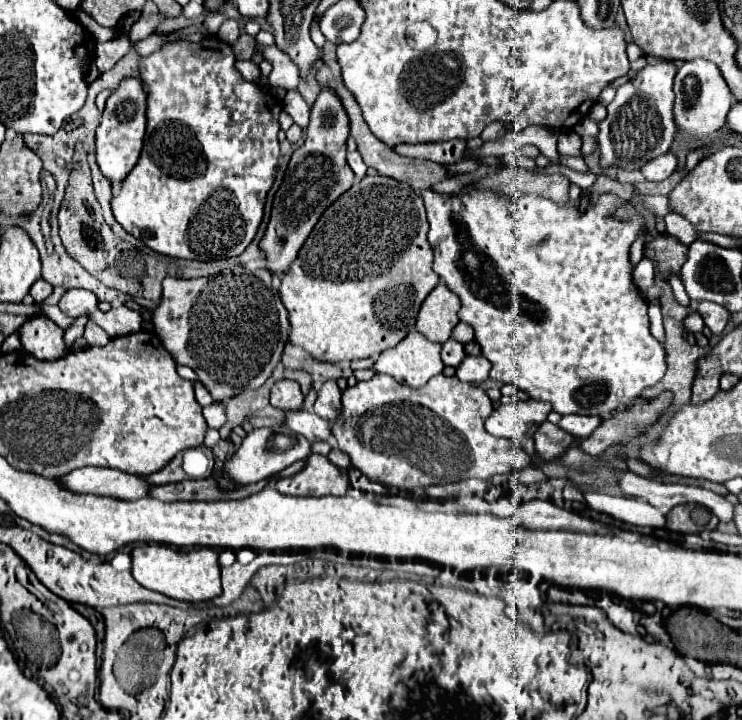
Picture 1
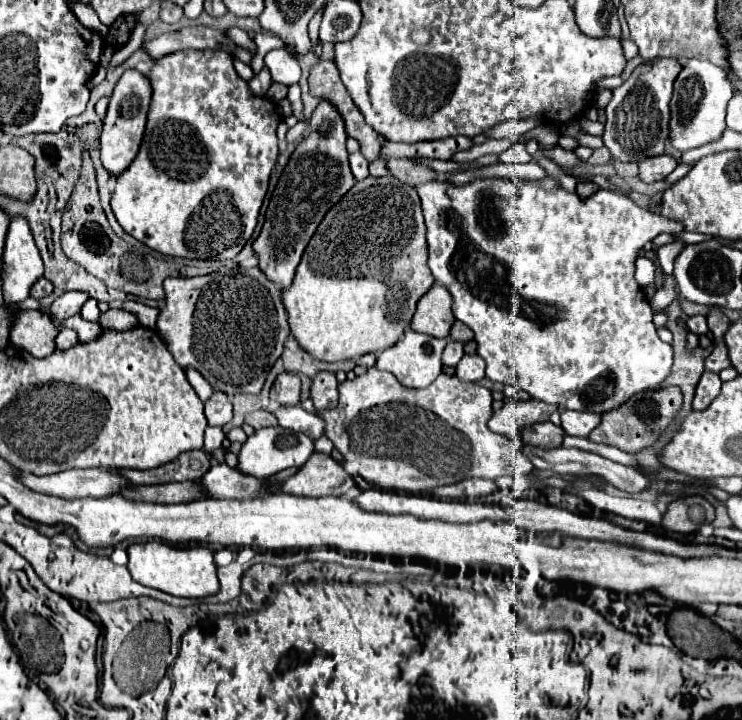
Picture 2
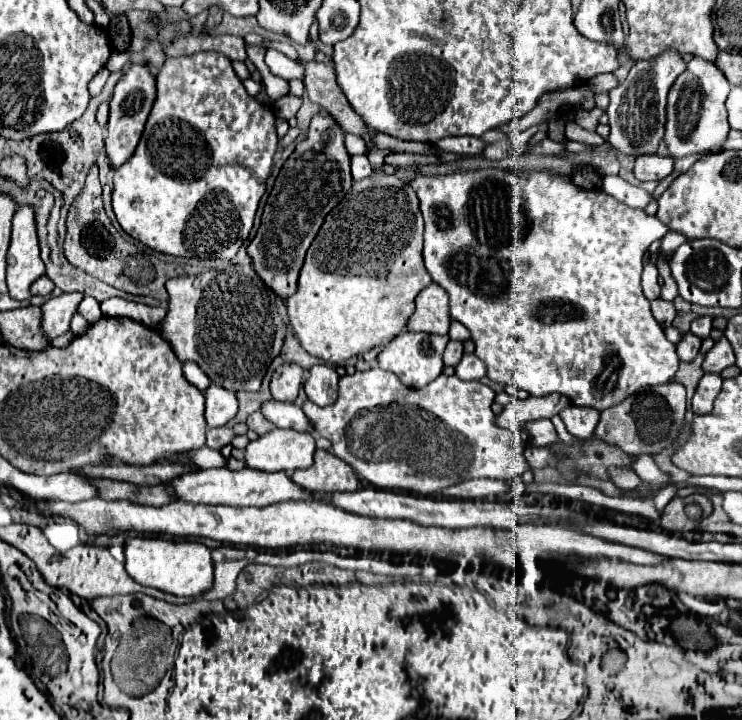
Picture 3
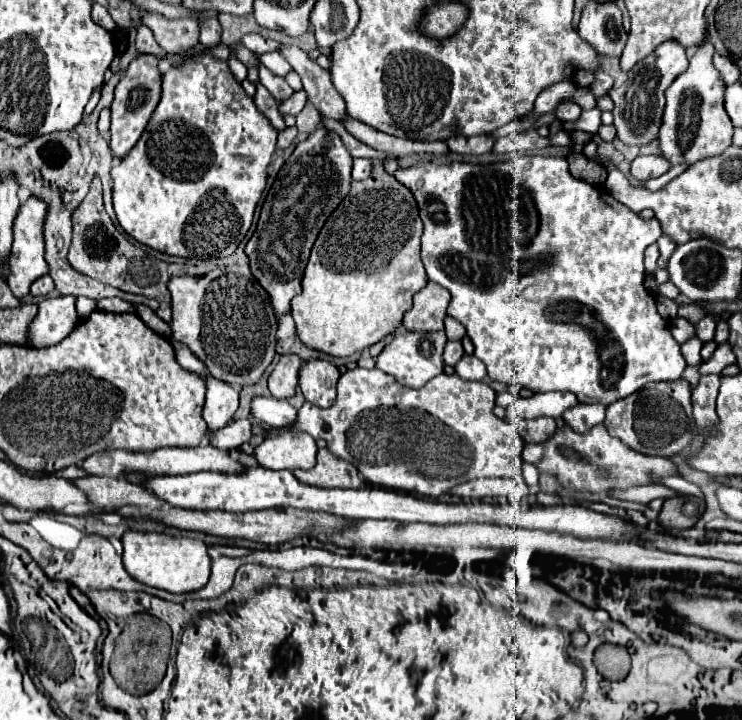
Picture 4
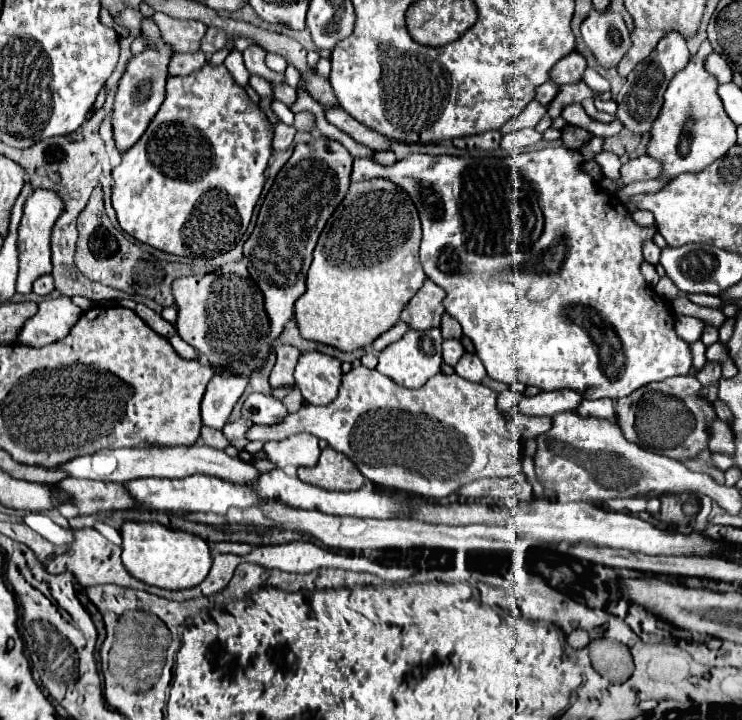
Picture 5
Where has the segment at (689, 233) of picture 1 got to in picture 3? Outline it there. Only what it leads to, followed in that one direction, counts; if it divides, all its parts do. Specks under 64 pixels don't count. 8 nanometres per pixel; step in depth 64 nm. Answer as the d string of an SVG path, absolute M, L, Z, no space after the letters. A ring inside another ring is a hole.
M484 168L484 170L458 170L458 172L452 172L452 174L416 174L414 178L408 180L408 184L416 190L418 198L420 198L420 210L422 210L422 216L424 216L424 222L426 222L426 230L424 230L424 264L426 264L426 270L430 272L432 280L436 284L440 284L448 294L450 294L450 314L454 320L462 322L468 330L470 330L470 336L476 344L476 356L484 360L486 364L486 370L488 370L488 378L494 380L494 382L500 382L500 384L514 384L526 392L530 392L532 396L546 396L546 394L552 394L552 392L558 392L558 394L564 394L572 400L572 404L576 406L592 406L592 408L598 408L598 410L606 410L618 402L622 402L624 398L628 398L630 394L634 394L636 390L644 388L644 386L656 386L656 384L664 384L664 382L670 382L676 372L678 372L678 366L680 366L680 358L676 354L676 344L668 342L666 334L664 334L664 328L656 322L652 310L650 310L650 300L644 296L642 292L642 286L640 286L640 276L642 276L642 258L644 258L644 252L646 248L654 242L654 240L660 240L668 228L656 218L656 216L648 216L644 210L636 210L636 208L630 208L614 198L610 198L604 190L584 190L580 186L576 186L566 174L562 172L556 172L556 170L548 170L548 168L538 168L538 170L530 170L530 172L514 172L512 168ZM530 184L530 204L522 204L522 190L524 186Z

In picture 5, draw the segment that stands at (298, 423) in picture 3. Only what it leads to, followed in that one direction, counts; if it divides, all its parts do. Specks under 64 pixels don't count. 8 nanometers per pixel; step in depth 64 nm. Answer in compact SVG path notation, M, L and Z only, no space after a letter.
M250 394L242 404L242 418L254 424L276 424L286 416L280 400L266 394Z

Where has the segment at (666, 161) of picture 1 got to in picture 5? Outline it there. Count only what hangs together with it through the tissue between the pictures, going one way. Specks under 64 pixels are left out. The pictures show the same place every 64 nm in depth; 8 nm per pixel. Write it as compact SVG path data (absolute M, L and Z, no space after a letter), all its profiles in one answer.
M636 156L636 158L630 158L630 160L624 162L622 168L620 168L622 184L644 182L644 180L656 178L658 174L660 174L660 164L658 164L654 158L648 158L648 156Z

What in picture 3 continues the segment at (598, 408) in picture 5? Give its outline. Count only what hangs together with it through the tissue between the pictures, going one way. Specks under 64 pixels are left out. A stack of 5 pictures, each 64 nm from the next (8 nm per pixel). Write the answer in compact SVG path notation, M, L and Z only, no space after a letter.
M568 406L560 412L566 430L576 438L590 438L600 420L600 410L590 410L586 406Z

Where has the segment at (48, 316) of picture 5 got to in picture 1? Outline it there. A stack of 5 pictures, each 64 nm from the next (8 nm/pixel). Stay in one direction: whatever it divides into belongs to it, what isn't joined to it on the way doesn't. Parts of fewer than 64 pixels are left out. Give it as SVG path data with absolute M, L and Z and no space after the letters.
M68 290L60 302L58 302L58 308L66 314L66 316L72 316L72 318L78 318L82 314L90 314L90 320L100 324L100 326L106 326L108 324L108 318L106 314L102 314L98 310L98 298L88 292L88 290Z

